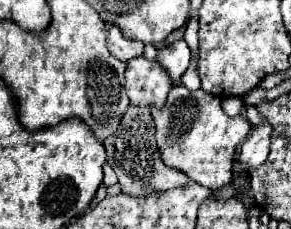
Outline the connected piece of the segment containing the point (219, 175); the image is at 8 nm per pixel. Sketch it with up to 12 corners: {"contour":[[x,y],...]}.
{"contour":[[178,84],[150,108],[162,160],[218,190],[250,132]]}

